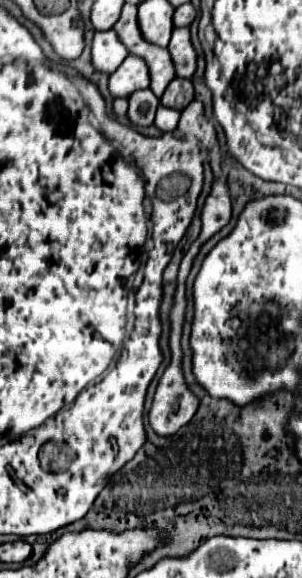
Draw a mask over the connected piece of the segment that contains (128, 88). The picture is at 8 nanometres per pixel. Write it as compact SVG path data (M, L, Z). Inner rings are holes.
M127 56L109 76L109 94L113 98L127 98L127 94L143 88L149 88L149 72L147 64L137 56Z

